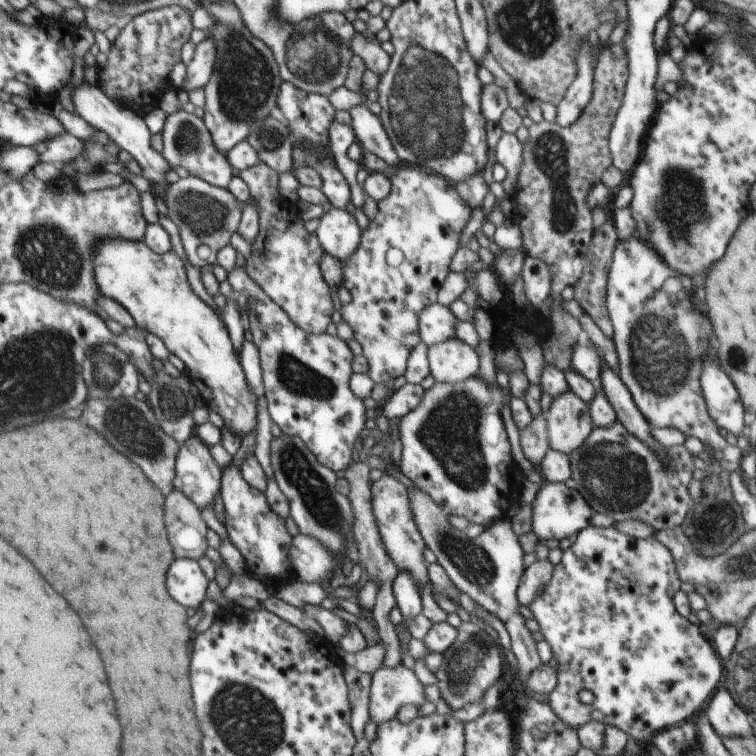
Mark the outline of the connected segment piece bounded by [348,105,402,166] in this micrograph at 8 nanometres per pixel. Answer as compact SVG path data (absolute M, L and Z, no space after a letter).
M366 105L354 106L348 112L352 118L351 127L355 139L364 152L375 154L390 166L402 164L379 116L373 114Z

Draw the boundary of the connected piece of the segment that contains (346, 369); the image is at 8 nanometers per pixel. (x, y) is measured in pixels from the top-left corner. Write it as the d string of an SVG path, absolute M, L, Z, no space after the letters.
M236 266L232 272L228 272L226 280L234 289L235 295L244 294L250 300L247 306L250 334L259 353L263 378L262 392L271 420L282 430L282 435L298 436L325 468L330 468L334 473L348 470L353 462L353 451L359 447L359 437L367 421L367 410L363 400L356 397L349 386L354 357L350 348L337 336L303 332L242 268Z

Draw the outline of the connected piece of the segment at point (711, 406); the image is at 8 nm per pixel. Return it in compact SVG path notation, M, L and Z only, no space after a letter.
M710 358L704 360L704 367L700 372L700 388L709 416L719 428L736 436L742 435L745 408L734 384Z

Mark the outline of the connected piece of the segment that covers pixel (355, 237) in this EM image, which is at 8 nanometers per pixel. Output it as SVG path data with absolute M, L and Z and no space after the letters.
M333 207L320 218L315 234L325 253L340 261L348 260L356 252L362 231L352 214Z

